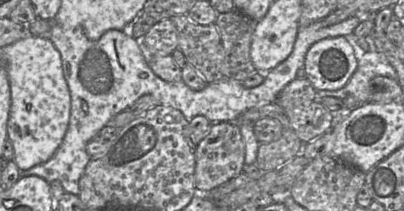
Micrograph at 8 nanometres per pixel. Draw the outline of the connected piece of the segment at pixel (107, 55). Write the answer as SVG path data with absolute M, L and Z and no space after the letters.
M350 17L331 26L325 26L320 20L307 27L299 27L289 57L269 71L259 86L246 88L236 80L223 77L207 84L201 91L190 89L182 80L167 82L156 76L144 59L141 43L128 30L109 30L98 40L92 41L79 29L54 25L50 39L61 54L70 90L70 122L63 142L51 159L28 170L20 170L20 177L35 175L49 183L58 180L65 192L79 195L79 181L91 160L86 150L87 144L115 115L128 109L141 96L154 96L159 104L179 110L188 121L198 115L206 117L211 123L235 121L248 110L276 103L281 91L298 78L298 71L305 66L307 52L313 44L325 38L353 34L359 23L358 17Z

